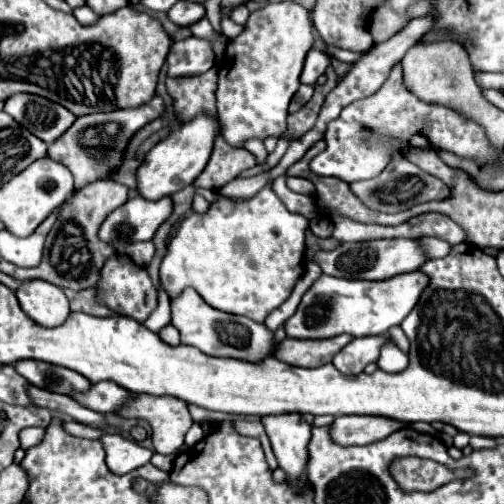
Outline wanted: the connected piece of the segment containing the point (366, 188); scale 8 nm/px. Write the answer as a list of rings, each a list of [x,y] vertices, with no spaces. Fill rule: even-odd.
[[[395,155],[395,159],[389,165],[391,167],[387,167],[375,179],[357,181],[357,183],[349,185],[351,191],[359,197],[359,201],[365,207],[369,207],[373,211],[379,211],[379,213],[399,213],[399,211],[411,209],[413,205],[425,203],[425,201],[437,201],[437,199],[449,197],[449,187],[441,179],[421,171],[417,165],[407,161],[403,155]]]

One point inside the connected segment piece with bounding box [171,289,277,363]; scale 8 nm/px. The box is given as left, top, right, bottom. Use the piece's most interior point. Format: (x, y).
(216, 333)

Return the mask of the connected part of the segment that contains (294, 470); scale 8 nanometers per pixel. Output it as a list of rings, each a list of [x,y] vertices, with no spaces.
[[[299,413],[267,415],[261,421],[271,439],[279,467],[287,471],[287,481],[293,483],[301,473],[305,473],[311,425]]]

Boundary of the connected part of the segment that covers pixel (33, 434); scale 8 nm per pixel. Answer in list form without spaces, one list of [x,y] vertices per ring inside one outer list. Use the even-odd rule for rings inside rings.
[[[27,427],[19,433],[19,439],[21,439],[21,449],[31,449],[33,445],[37,445],[41,439],[43,439],[45,431],[41,427]]]

